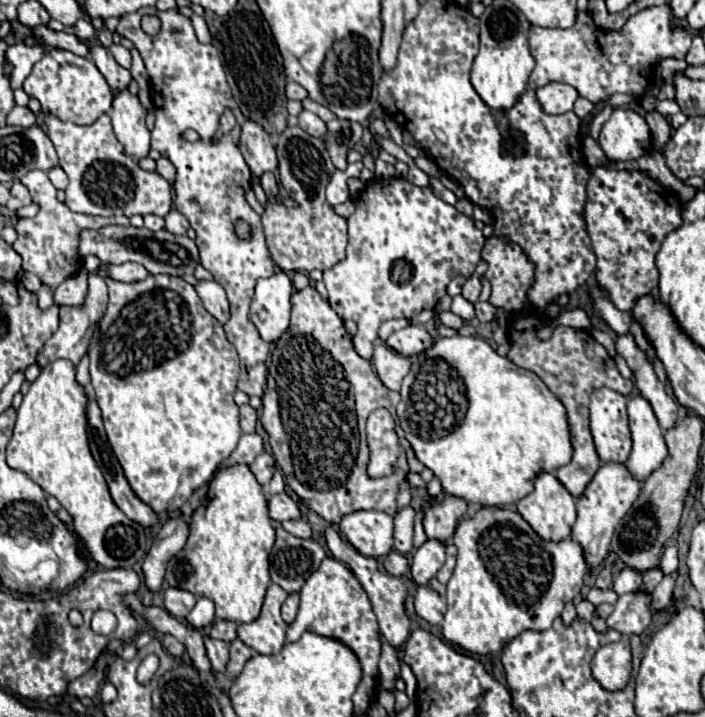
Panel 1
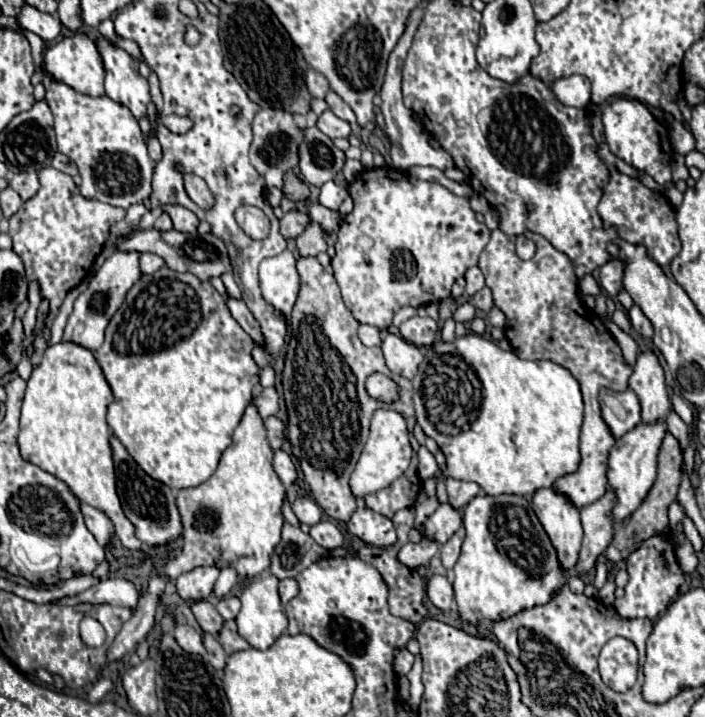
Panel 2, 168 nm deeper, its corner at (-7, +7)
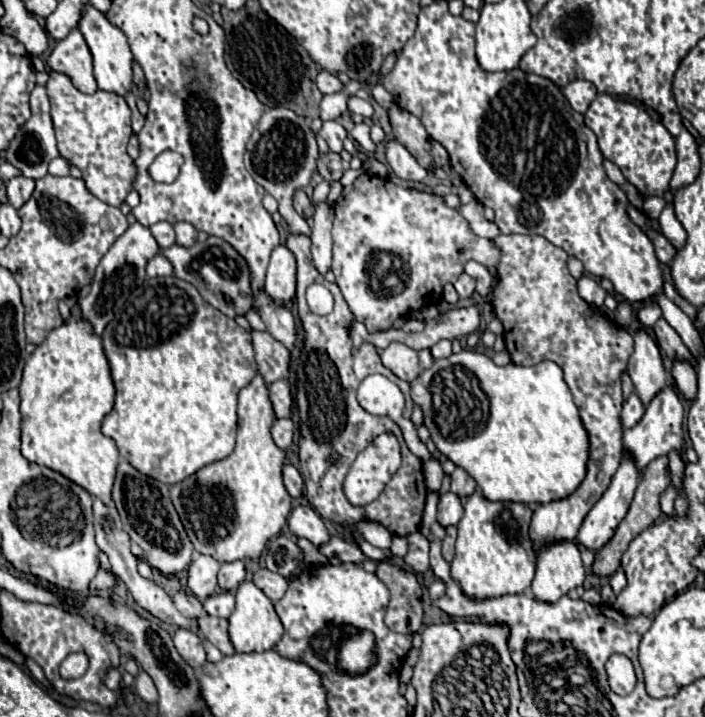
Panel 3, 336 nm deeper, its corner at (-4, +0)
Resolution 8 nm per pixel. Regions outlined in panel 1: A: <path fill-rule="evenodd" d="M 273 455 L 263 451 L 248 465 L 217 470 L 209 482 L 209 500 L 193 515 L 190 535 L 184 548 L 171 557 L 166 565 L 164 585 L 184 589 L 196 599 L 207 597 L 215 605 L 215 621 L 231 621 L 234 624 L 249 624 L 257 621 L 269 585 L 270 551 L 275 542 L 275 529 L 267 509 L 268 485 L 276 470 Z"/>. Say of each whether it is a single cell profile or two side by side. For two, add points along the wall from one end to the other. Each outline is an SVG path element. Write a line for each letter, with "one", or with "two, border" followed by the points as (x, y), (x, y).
A: two, border (246, 466), (255, 480), (265, 489)

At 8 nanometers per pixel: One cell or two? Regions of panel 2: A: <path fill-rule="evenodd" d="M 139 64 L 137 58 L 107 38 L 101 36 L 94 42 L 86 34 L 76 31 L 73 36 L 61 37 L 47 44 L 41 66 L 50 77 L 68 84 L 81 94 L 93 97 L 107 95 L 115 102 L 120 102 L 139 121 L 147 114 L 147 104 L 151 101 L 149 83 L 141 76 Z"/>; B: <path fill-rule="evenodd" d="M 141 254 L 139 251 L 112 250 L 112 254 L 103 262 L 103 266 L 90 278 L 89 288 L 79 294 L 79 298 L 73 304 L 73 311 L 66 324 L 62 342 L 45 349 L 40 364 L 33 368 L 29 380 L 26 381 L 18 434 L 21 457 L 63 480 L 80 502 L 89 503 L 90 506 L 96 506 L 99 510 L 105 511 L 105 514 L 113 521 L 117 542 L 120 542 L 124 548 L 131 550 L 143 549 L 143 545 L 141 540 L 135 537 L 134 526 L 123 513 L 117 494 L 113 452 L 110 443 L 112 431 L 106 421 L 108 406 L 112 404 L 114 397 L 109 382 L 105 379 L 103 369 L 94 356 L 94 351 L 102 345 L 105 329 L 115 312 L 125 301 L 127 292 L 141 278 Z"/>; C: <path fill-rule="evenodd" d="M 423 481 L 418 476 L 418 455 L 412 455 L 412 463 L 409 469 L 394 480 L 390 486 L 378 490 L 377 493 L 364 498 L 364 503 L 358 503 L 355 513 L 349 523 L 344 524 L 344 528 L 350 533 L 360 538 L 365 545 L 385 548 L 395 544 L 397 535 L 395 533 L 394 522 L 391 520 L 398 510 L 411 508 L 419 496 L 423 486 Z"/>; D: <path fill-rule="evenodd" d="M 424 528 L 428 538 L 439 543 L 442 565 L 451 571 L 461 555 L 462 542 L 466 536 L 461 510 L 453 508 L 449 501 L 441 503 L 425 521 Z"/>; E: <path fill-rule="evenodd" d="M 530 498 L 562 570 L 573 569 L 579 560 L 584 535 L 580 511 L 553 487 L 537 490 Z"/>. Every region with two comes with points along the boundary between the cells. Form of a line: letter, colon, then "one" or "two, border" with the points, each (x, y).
A: two, border (95, 42), (101, 67), (104, 70), (102, 84), (105, 94)
B: two, border (62, 341), (73, 341), (93, 351)
C: two, border (365, 502), (368, 507), (390, 519)
D: two, border (461, 527), (455, 530), (440, 545)
E: one

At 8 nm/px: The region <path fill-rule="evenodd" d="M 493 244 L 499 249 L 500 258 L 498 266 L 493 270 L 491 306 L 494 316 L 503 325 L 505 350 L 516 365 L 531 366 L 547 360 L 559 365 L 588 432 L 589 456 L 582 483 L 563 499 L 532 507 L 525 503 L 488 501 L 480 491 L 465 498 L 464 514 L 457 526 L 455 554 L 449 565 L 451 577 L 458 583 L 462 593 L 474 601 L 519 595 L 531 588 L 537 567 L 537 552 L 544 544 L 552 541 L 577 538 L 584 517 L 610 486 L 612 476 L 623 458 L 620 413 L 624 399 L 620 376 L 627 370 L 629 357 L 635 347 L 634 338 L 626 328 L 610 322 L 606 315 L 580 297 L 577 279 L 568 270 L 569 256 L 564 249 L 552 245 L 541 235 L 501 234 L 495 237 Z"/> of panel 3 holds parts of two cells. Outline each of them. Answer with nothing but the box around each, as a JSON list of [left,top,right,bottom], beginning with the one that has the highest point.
[[491,234,635,552],[450,491,537,601]]

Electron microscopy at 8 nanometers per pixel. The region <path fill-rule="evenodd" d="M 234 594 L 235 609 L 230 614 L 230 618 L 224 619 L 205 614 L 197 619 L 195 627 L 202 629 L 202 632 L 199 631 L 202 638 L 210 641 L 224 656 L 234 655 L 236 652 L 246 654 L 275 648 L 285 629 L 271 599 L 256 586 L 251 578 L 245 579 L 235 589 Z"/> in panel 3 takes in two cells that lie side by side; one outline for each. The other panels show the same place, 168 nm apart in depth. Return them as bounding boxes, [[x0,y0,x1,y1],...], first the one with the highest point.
[[229,578,284,653],[195,614,236,656]]

